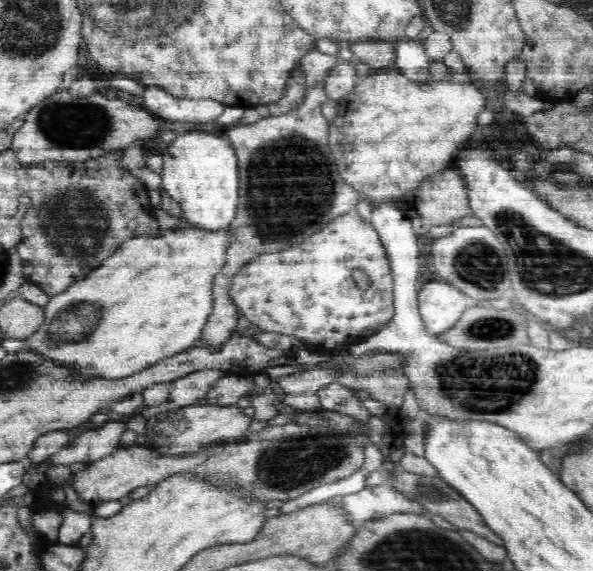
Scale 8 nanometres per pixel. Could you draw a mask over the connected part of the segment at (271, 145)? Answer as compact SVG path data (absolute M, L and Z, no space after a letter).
M324 80L315 82L305 91L305 100L298 108L290 113L278 116L268 116L252 124L235 124L226 136L236 151L239 174L239 198L235 218L229 225L227 236L230 246L226 248L224 265L217 270L212 280L212 312L205 321L204 330L196 342L196 347L213 348L220 350L223 344L230 339L231 332L236 330L238 311L228 296L232 276L249 260L257 254L274 252L272 248L288 248L288 244L300 244L308 236L316 234L320 228L328 224L345 212L355 210L356 204L363 199L357 191L352 192L350 186L338 176L336 160L328 148L329 121L322 115L322 106L329 99L324 89Z

